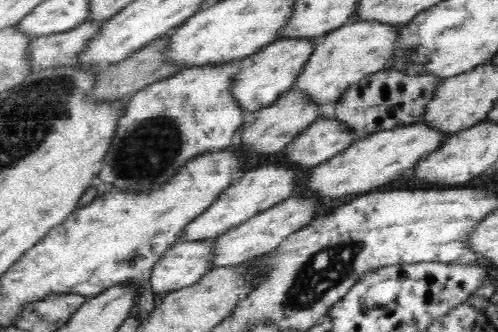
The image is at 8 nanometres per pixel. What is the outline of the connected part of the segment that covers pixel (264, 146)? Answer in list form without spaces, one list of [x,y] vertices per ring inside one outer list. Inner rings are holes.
[[[286,90],[280,95],[280,98],[271,106],[259,110],[254,115],[254,123],[242,126],[240,131],[240,139],[242,139],[242,147],[244,153],[248,155],[272,155],[282,153],[284,149],[296,135],[304,131],[315,118],[318,117],[317,107],[313,103],[308,102],[300,92],[296,90]]]

